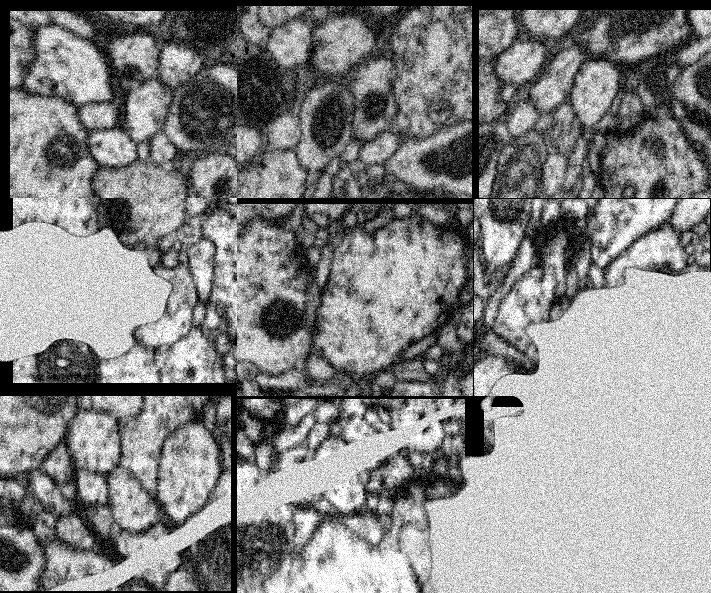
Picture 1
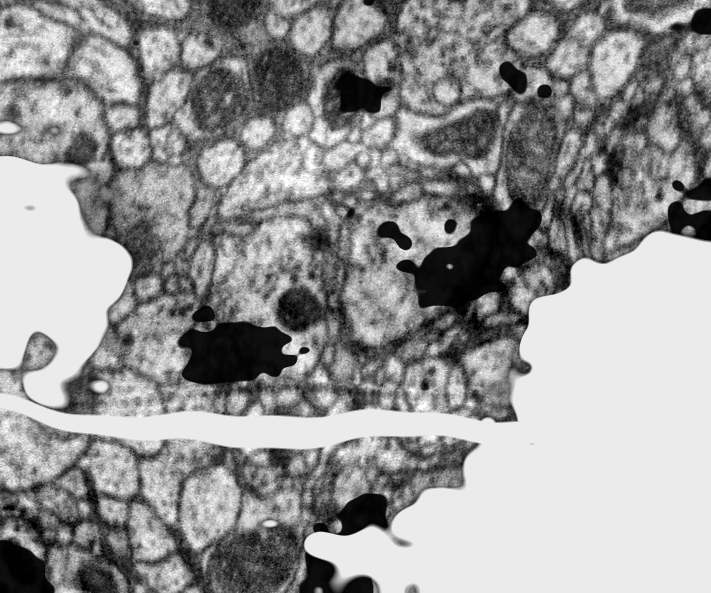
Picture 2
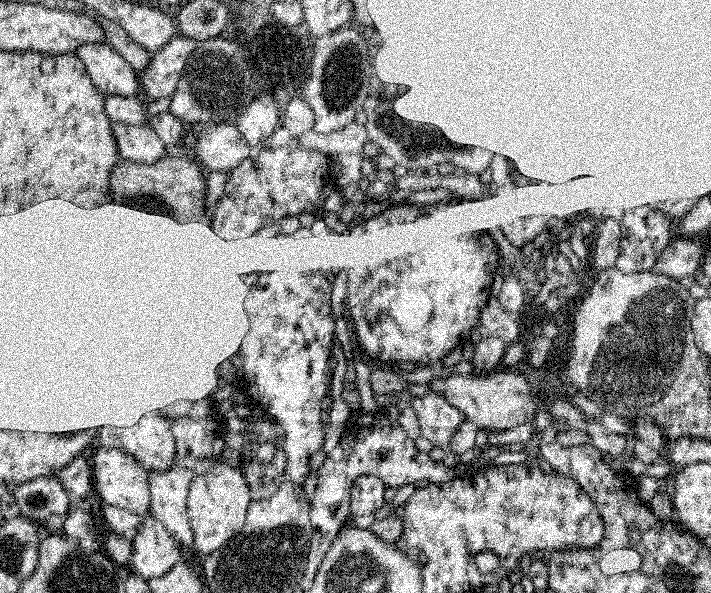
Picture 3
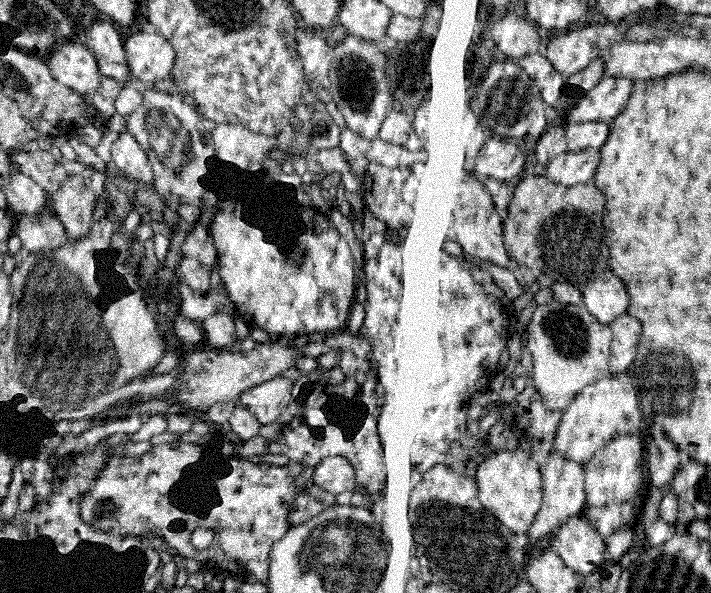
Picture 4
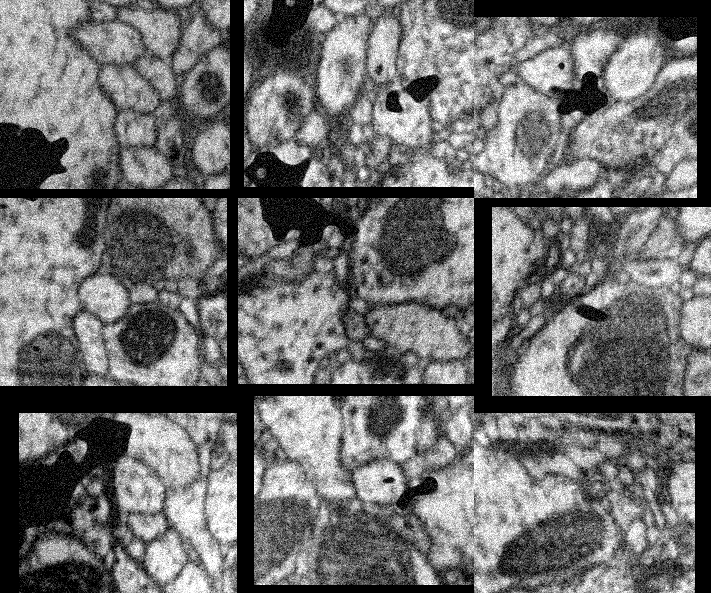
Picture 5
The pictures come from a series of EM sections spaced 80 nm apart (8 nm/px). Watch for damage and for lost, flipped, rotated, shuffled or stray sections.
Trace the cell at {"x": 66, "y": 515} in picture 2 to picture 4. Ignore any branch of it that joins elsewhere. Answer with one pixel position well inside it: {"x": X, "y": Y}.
{"x": 706, "y": 491}

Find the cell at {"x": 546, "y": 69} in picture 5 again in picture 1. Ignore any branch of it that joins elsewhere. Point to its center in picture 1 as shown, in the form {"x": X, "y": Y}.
{"x": 522, "y": 61}

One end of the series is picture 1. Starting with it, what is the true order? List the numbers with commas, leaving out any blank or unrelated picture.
1, 2, 3, 4, 5

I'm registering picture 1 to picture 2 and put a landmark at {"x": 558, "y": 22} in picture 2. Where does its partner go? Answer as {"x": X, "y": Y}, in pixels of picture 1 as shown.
{"x": 547, "y": 48}

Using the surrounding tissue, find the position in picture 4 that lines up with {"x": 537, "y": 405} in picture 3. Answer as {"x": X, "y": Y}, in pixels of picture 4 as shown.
{"x": 162, "y": 388}

